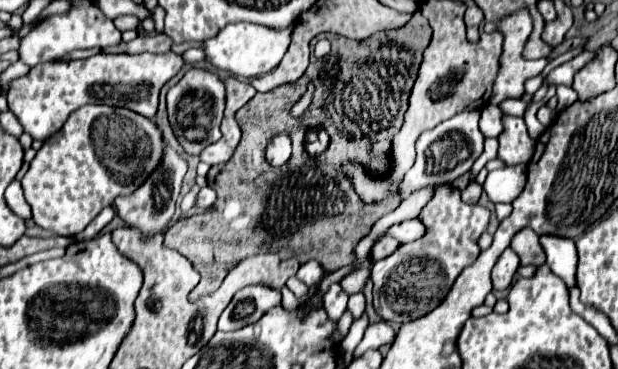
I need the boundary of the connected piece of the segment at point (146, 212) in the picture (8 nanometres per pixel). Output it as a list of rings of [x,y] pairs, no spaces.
[[[165,141],[163,147],[163,159],[157,165],[157,169],[145,179],[145,183],[131,195],[125,197],[117,197],[115,199],[115,209],[117,215],[129,225],[129,227],[137,227],[139,231],[143,231],[143,235],[155,235],[155,233],[163,233],[163,229],[167,227],[167,223],[171,221],[173,213],[175,213],[175,205],[177,205],[177,197],[181,193],[181,185],[183,185],[183,177],[187,173],[187,161],[169,147],[169,143]]]

